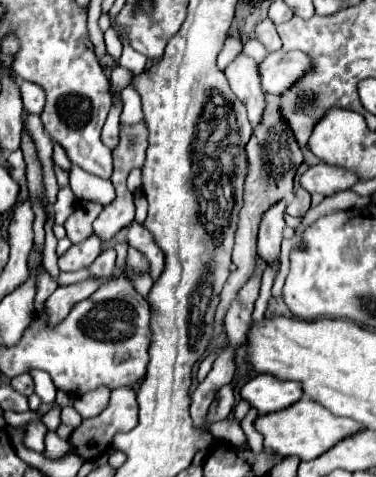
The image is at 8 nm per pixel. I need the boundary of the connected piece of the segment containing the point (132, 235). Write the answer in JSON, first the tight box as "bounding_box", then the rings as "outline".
{"bounding_box":[127,222,163,278],"outline":[[[131,222],[129,224],[129,234],[127,234],[129,246],[137,248],[141,254],[145,254],[151,262],[151,278],[159,278],[159,274],[163,272],[163,250],[159,250],[159,246],[155,246],[149,230],[139,224],[139,222]]]}

